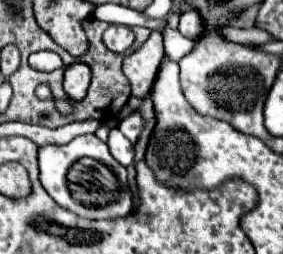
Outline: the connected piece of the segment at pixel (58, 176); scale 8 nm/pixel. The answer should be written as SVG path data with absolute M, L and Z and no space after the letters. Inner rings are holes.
M79 135L71 143L61 145L61 147L59 145L39 147L37 163L39 163L39 181L45 187L45 191L61 207L77 213L79 217L85 217L85 219L109 219L109 217L123 217L123 215L131 213L133 203L131 203L131 191L129 191L129 185L127 185L127 171L125 171L125 167L121 163L117 163L111 157L107 145L103 141L99 141L95 135ZM83 157L95 159L101 165L105 165L113 173L115 181L107 179L107 183L99 183L99 175L93 177L93 171L89 175L81 175L77 179L69 179L71 165L75 161L83 159Z

